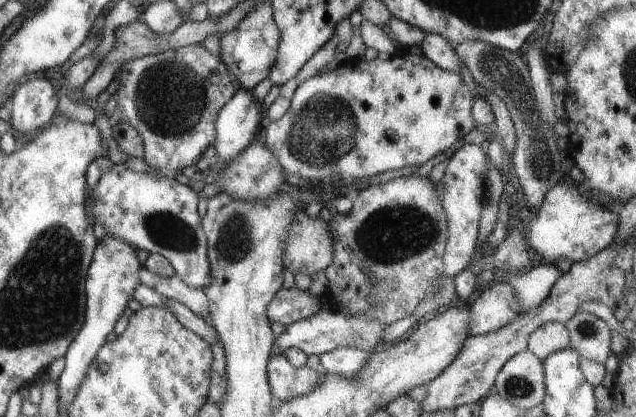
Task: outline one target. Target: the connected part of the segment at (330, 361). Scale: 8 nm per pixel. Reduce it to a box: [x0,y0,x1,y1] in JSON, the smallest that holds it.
[321,346,373,376]

